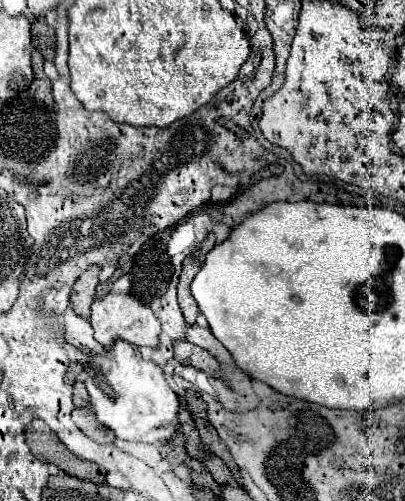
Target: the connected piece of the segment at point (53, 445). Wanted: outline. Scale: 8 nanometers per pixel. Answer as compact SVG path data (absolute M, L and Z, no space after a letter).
M33 419L25 429L25 441L37 459L49 461L47 464L51 475L57 475L59 469L63 469L77 479L87 479L87 481L95 481L95 483L105 481L105 471L97 463L89 463L89 461L75 457L59 441L59 437L47 427L45 421Z

